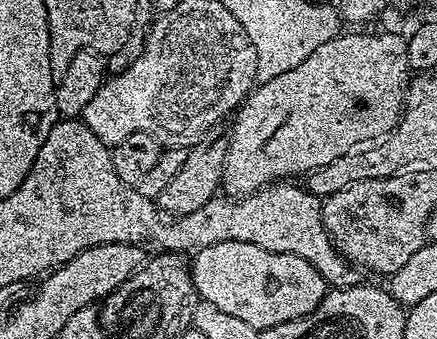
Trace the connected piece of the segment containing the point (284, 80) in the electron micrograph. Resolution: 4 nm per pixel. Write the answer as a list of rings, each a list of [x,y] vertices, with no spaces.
[[[365,30],[349,31],[323,42],[323,46],[319,46],[311,58],[299,62],[295,70],[287,70],[287,74],[279,74],[279,78],[258,83],[239,105],[235,112],[237,121],[229,136],[229,153],[223,156],[225,170],[221,182],[230,197],[252,196],[271,184],[295,178],[291,176],[304,177],[335,162],[335,158],[347,156],[351,144],[365,146],[368,140],[380,141],[396,129],[403,115],[408,76],[411,76],[406,37],[396,36],[393,32],[368,36],[363,32]]]

